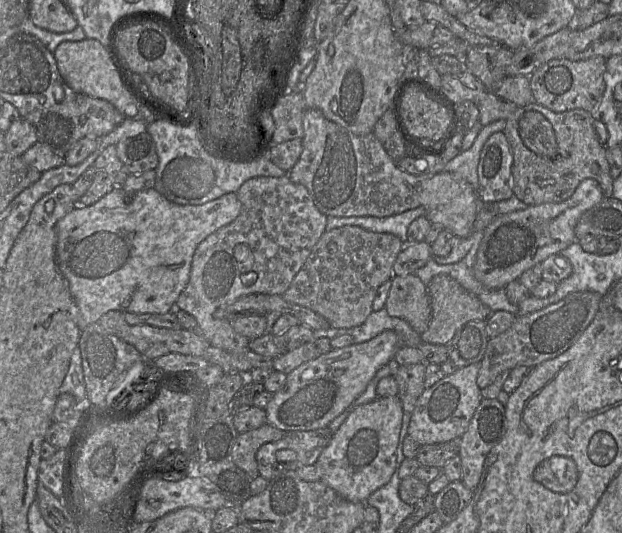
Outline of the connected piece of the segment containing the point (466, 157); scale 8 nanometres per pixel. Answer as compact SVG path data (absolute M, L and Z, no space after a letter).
M504 119L483 126L472 146L445 164L445 171L451 173L454 178L467 182L477 191L479 186L478 164L483 145L493 133L504 132L505 126L506 120Z

